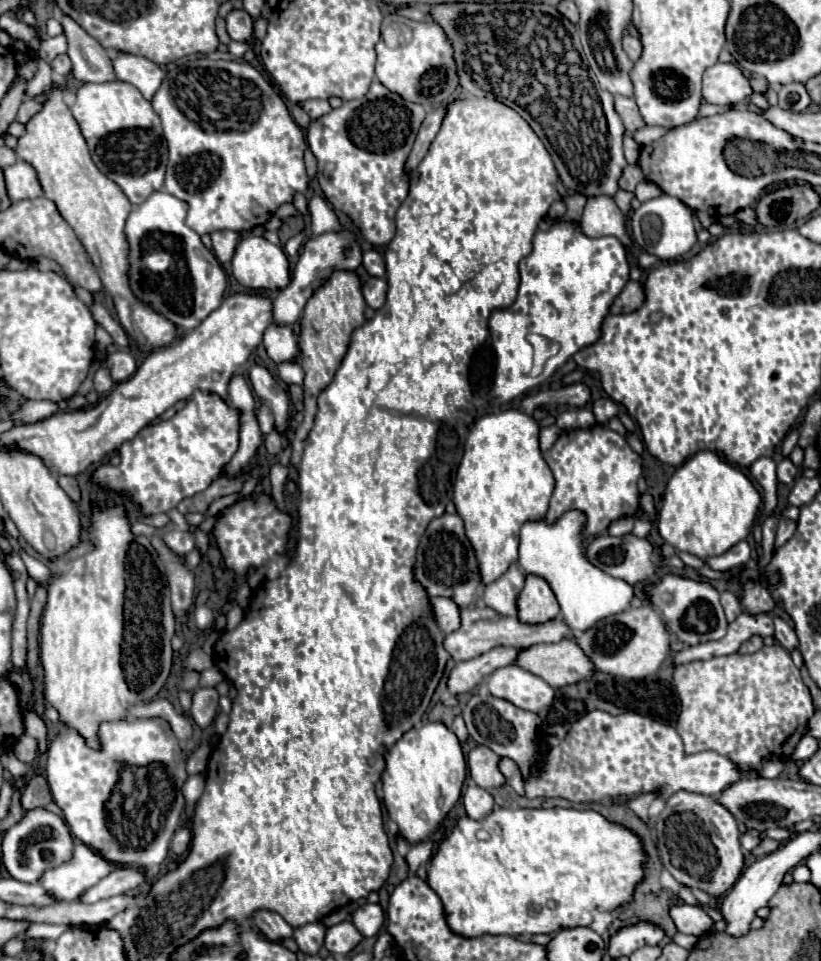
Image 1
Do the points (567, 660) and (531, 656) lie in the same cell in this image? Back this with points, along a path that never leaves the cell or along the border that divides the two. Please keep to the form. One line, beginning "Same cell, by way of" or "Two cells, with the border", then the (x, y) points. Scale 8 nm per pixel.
Same cell, by way of (549, 662)

